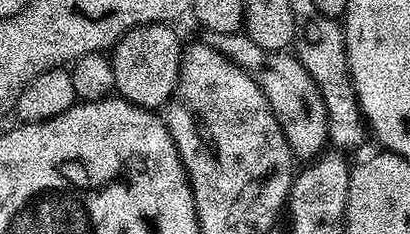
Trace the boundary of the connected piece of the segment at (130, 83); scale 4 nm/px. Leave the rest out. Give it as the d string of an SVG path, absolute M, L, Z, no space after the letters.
M167 25L137 27L128 31L124 39L113 49L113 62L117 73L115 90L134 107L158 112L159 107L166 108L176 98L185 47L184 44L179 44L178 37L170 31L171 29Z

